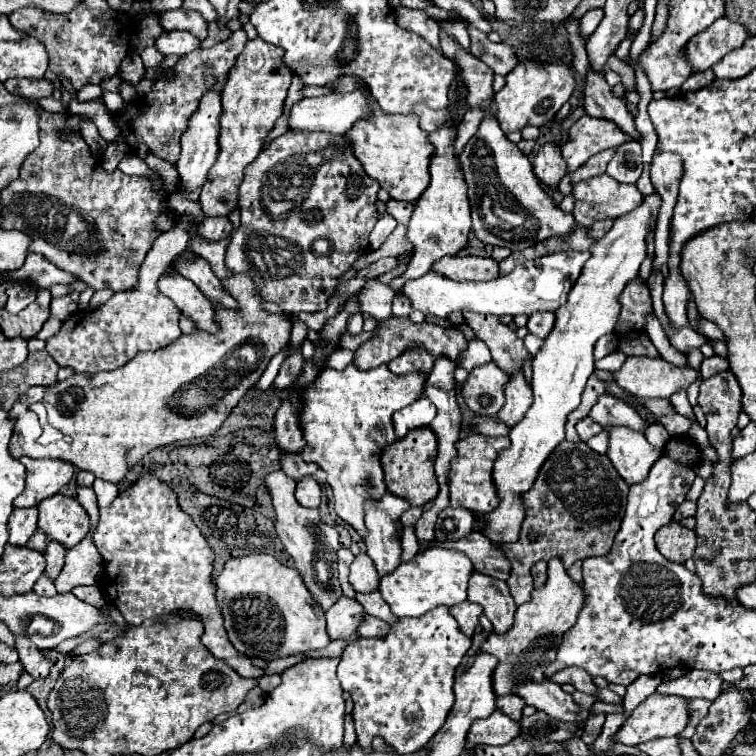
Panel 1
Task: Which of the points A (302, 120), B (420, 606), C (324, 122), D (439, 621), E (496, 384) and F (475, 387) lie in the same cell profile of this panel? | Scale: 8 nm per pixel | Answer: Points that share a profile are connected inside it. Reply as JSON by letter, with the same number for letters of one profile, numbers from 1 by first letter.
{"A":1,"B":2,"C":1,"D":3,"E":4,"F":4}

